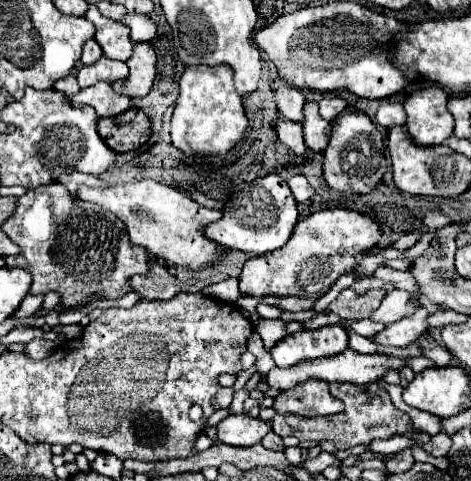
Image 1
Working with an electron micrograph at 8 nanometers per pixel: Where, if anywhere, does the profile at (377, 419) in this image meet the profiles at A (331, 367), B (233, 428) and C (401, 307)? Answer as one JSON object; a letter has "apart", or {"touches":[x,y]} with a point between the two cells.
{"A":{"touches":[352,382]},"B":{"touches":[266,421]},"C":"apart"}

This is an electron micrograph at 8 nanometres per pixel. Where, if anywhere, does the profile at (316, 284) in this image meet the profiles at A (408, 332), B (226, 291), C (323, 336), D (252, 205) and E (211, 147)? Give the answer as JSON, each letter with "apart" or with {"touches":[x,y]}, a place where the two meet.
{"A":"apart","B":{"touches":[239,288]},"C":"apart","D":{"touches":[280,246]},"E":"apart"}

